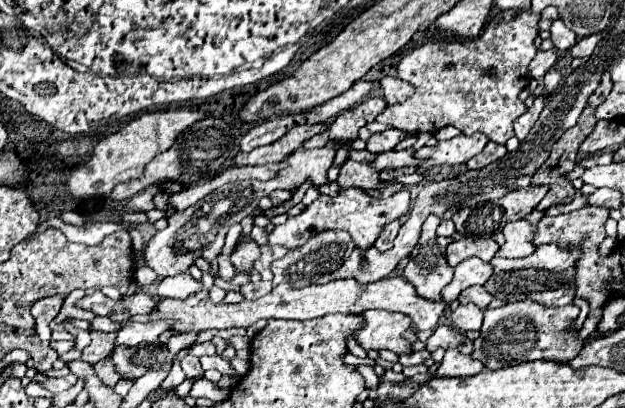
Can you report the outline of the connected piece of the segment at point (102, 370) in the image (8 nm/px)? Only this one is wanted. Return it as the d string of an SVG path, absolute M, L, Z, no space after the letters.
M110 358L100 360L98 364L94 364L94 370L96 370L96 376L98 376L106 386L114 386L114 384L120 380L120 374L114 370L114 364L112 364Z

